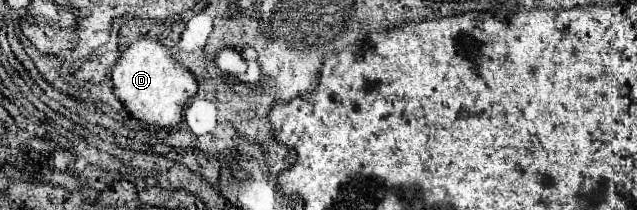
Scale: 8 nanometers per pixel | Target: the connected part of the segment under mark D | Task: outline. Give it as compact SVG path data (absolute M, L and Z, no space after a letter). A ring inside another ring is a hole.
M156 39L134 41L116 61L114 73L114 93L134 119L144 123L146 127L178 129L182 125L182 111L186 103L196 95L198 83L188 69L182 69L182 65L176 63L176 59L172 59L170 51L162 43L158 43Z

